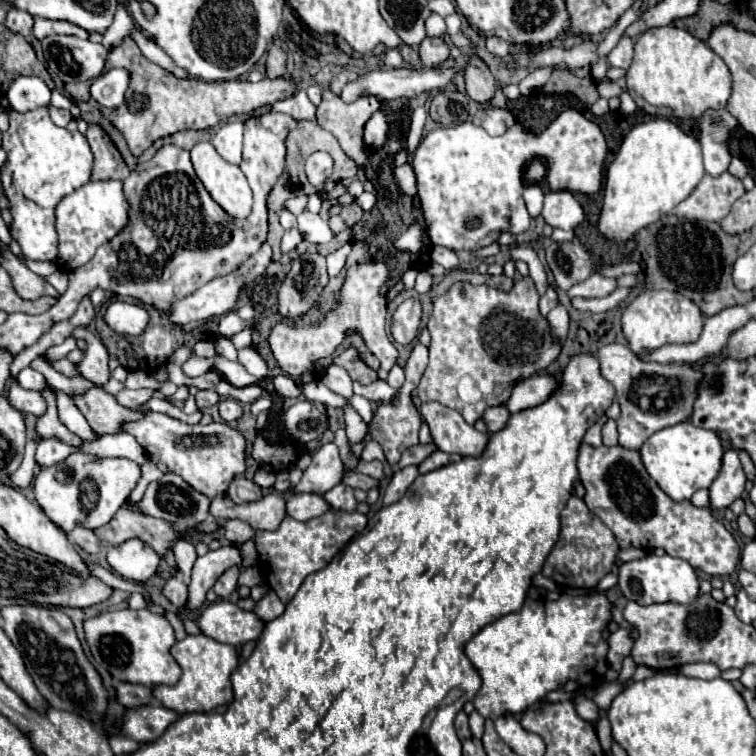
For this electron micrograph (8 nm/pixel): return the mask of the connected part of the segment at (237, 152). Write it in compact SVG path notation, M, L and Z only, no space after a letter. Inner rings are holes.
M228 122L210 140L216 152L230 164L240 164L242 160L242 132L242 122Z

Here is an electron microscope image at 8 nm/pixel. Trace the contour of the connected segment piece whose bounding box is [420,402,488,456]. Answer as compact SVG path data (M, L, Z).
M440 402L422 404L420 414L424 422L430 426L430 434L434 438L436 448L448 454L478 456L482 452L482 446L486 446L488 442L486 434L466 424L464 418L456 410Z

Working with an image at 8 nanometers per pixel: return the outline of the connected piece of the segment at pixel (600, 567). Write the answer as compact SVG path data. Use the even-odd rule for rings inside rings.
M570 496L566 508L562 510L562 530L560 538L550 552L550 556L544 562L542 574L552 578L558 586L570 586L570 588L592 588L598 584L598 580L608 574L614 566L618 542L608 530L602 520L588 510L584 500L578 496Z

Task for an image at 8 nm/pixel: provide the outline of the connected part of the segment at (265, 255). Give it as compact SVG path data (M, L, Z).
M264 242L264 244L260 246L260 250L258 250L256 254L252 254L240 268L236 268L234 272L230 272L230 274L226 274L226 276L220 276L220 278L210 280L208 284L204 284L202 288L198 288L196 292L192 292L190 296L186 296L186 298L182 298L182 300L174 300L174 302L170 304L170 310L162 310L160 314L162 314L164 318L168 318L170 322L174 322L174 324L186 324L186 322L192 322L192 320L208 320L208 318L222 316L222 314L230 312L230 310L236 306L240 288L242 288L246 282L250 282L252 278L260 276L260 274L266 270L266 266L270 264L270 256L272 256L272 250L270 250L268 242Z

